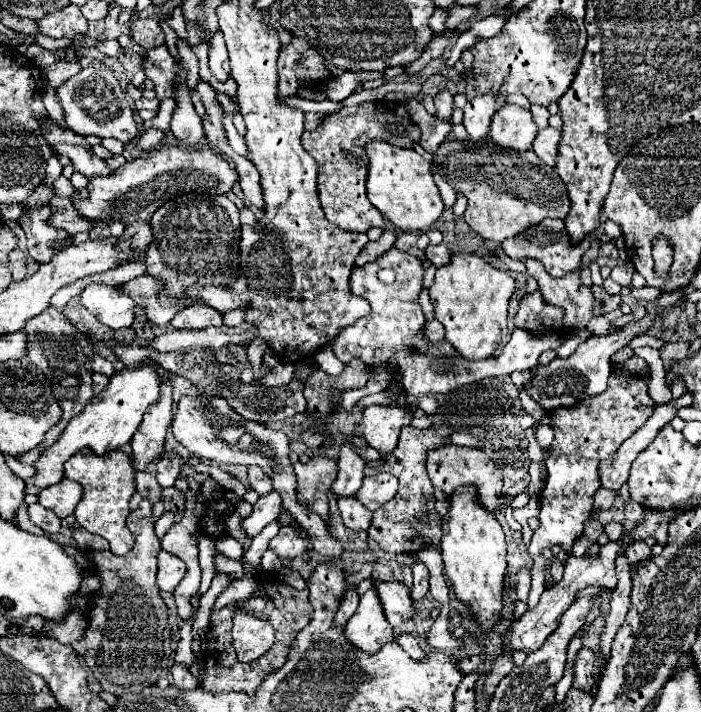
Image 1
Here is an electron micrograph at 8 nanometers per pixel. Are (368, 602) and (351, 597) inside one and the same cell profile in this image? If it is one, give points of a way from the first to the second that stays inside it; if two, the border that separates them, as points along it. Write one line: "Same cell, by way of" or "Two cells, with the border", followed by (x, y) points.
Two cells, with the border (345, 626), (347, 624), (347, 621), (351, 619), (351, 617), (355, 614), (355, 611), (358, 607), (360, 596)

